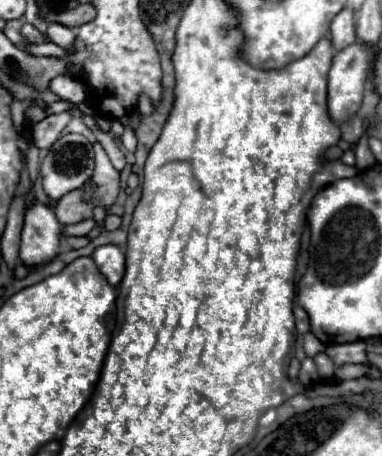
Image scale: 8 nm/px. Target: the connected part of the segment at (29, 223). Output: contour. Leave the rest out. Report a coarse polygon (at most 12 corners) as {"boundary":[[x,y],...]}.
{"boundary":[[35,199],[25,213],[21,261],[49,263],[61,229],[53,209]]}

